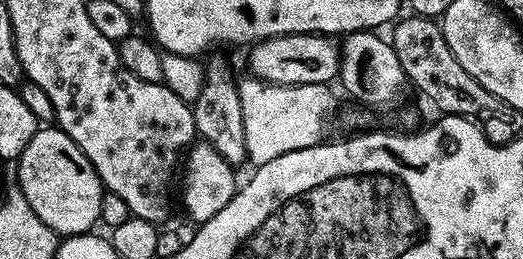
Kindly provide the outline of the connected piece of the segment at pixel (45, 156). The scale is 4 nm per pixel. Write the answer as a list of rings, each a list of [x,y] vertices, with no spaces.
[[[58,126],[40,127],[39,131],[33,134],[33,142],[29,142],[29,146],[25,146],[25,150],[20,154],[17,167],[17,186],[23,192],[25,202],[29,202],[33,214],[37,214],[37,218],[41,218],[41,222],[45,222],[45,226],[49,226],[49,230],[53,230],[56,236],[81,236],[90,233],[94,229],[91,227],[100,223],[101,202],[105,191],[101,178],[93,162],[85,158],[85,154],[76,146],[73,138],[66,136]]]

